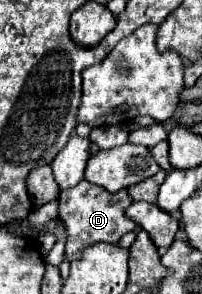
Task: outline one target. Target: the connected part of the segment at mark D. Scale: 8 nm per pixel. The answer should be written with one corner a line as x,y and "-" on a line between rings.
81,180
77,186
67,188
65,192
61,190
59,194
59,220
65,226
67,232
67,242
65,242
65,252
67,260
75,260
81,256
83,248
89,248
91,244
97,242
107,242
107,244
117,244
123,234
135,232
137,224
125,216
125,210
131,206
131,196
127,190
119,190
115,194

